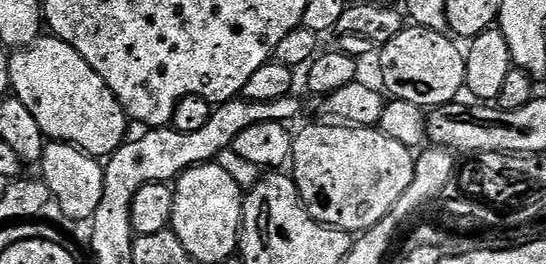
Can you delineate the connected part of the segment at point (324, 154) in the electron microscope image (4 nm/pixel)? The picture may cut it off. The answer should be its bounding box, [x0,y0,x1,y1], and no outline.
[290,125,416,232]

